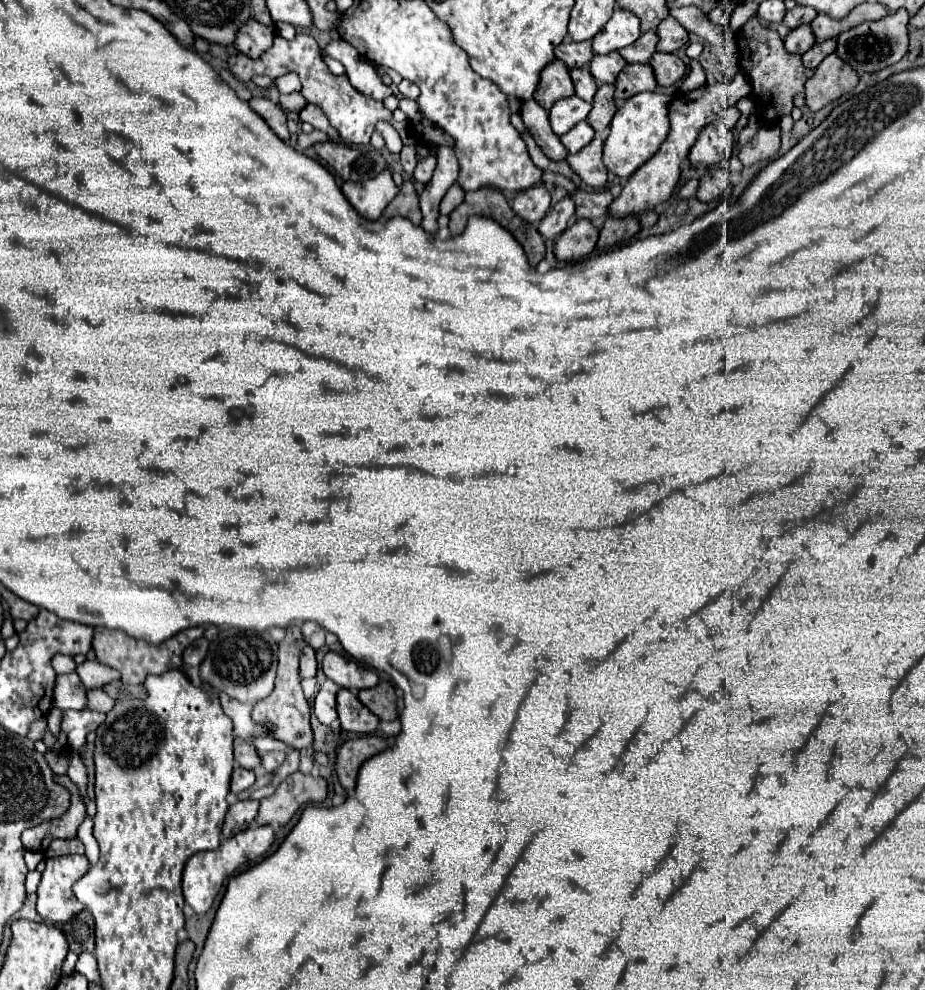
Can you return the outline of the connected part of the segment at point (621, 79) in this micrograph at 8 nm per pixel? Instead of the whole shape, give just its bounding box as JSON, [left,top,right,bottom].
[614,64,656,100]

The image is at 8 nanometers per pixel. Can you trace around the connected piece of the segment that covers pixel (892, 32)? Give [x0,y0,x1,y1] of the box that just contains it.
[836,10,908,74]

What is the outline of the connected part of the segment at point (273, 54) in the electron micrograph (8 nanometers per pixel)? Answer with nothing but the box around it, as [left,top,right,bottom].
[228,32,416,146]

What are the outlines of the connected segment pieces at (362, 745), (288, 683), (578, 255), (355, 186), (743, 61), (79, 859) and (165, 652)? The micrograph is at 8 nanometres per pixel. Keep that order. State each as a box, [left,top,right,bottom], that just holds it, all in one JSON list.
[[336,734,386,790],[252,626,312,748],[554,218,598,262],[342,170,398,220],[738,18,814,124],[36,856,90,924],[92,626,204,682]]

